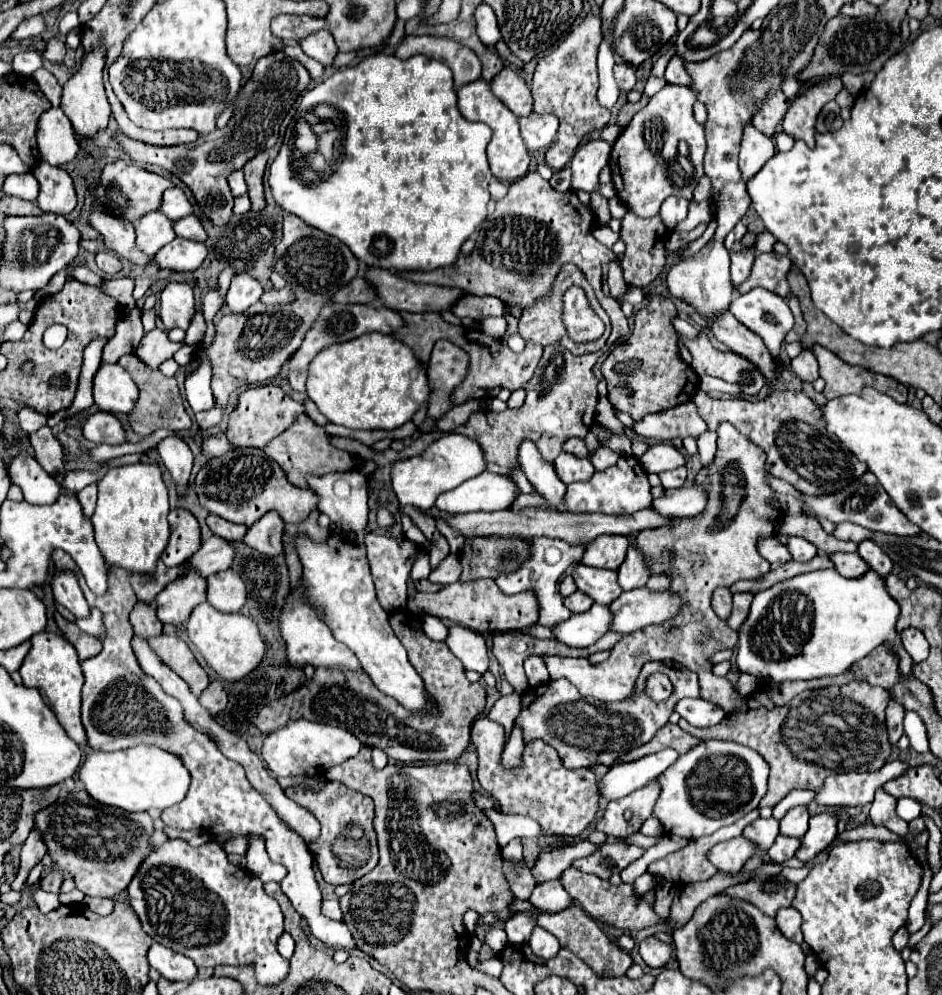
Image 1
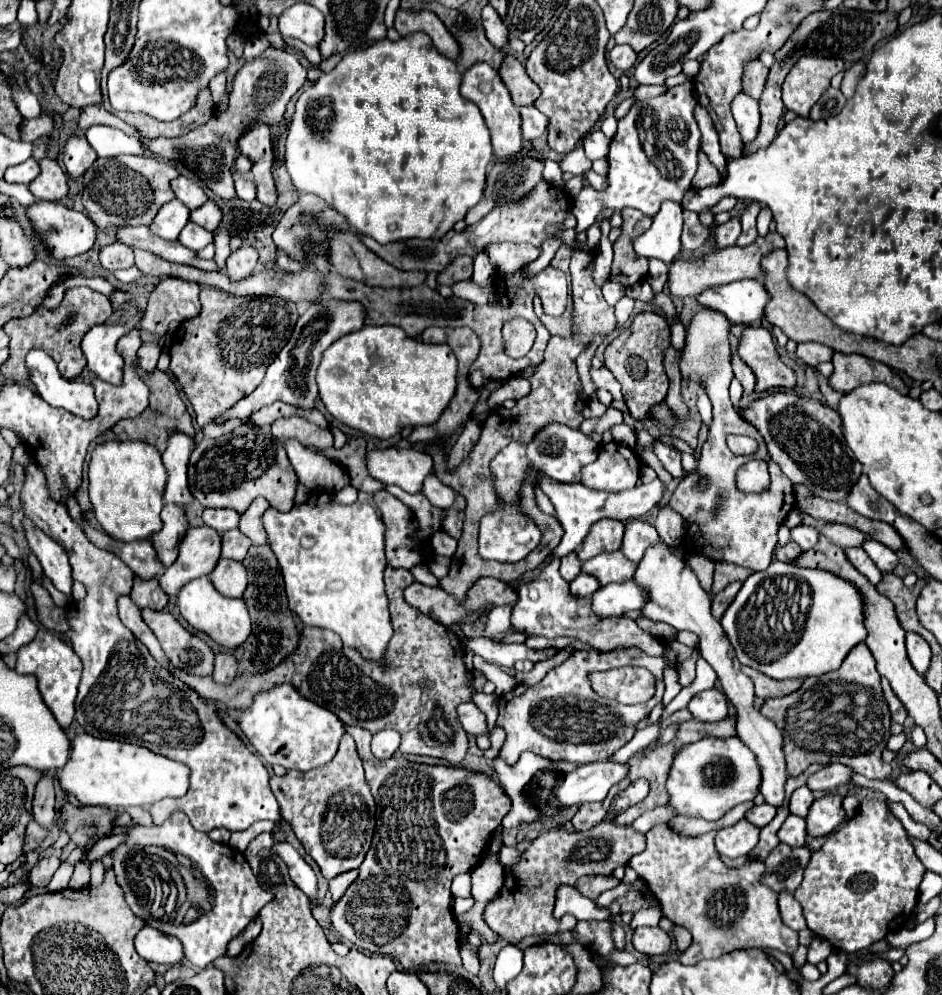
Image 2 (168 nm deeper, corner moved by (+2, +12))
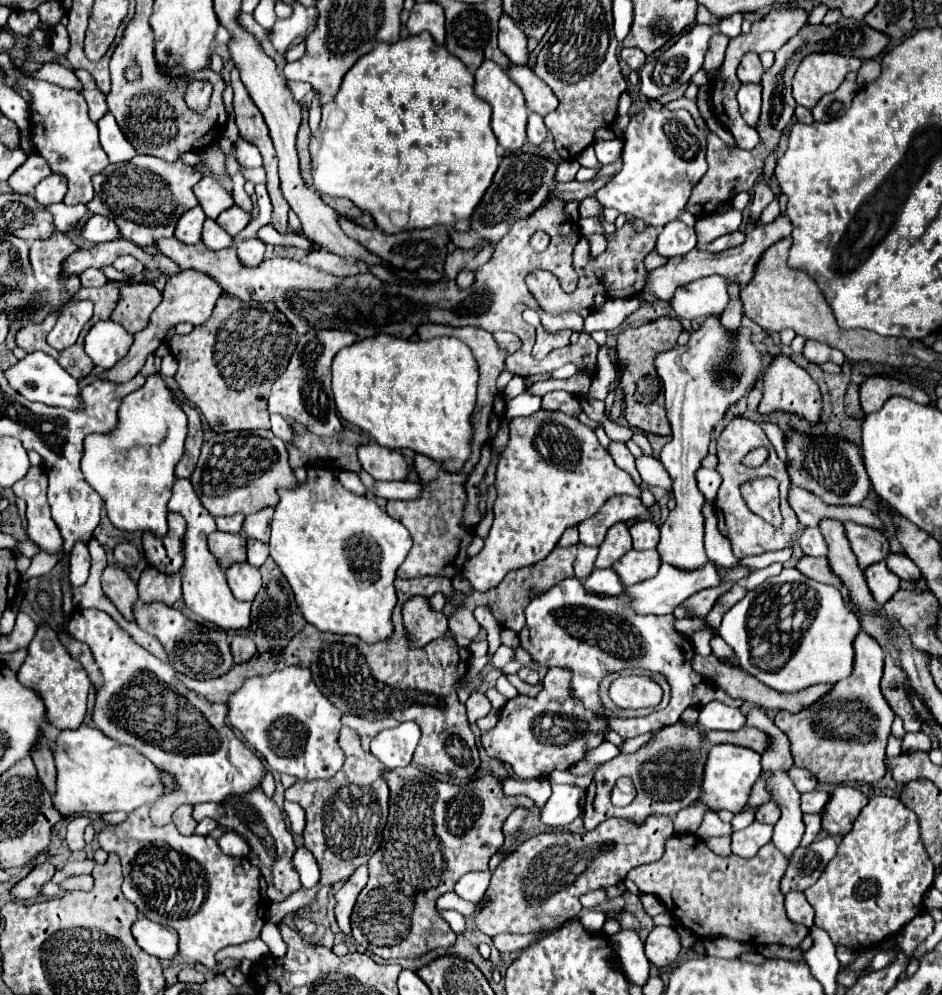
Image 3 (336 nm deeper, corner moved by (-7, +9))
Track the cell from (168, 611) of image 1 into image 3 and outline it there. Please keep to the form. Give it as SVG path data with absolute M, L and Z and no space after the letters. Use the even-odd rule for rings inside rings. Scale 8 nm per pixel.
M215 531L209 535L209 551L217 559L219 567L227 569L237 561L245 561L245 539L241 535Z

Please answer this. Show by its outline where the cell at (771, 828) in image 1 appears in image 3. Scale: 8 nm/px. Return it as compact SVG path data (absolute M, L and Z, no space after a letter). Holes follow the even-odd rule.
M769 801L769 803L765 803L765 805L761 805L761 807L757 809L755 819L757 819L759 823L775 825L775 823L777 823L777 819L779 819L779 815L781 815L781 811L779 811L779 809Z

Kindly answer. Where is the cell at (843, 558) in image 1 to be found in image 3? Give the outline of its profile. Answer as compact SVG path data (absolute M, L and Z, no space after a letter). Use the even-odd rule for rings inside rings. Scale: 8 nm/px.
M883 561L869 565L865 569L865 579L879 605L883 605L887 599L893 597L893 593L899 589L899 581L901 581L897 575L893 575L887 569L887 565Z

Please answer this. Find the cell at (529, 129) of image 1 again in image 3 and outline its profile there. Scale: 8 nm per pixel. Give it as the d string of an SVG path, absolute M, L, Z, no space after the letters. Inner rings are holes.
M531 113L529 123L527 123L527 139L529 139L529 143L541 145L545 141L545 135L547 135L547 127L543 123L543 117L537 115L537 113Z

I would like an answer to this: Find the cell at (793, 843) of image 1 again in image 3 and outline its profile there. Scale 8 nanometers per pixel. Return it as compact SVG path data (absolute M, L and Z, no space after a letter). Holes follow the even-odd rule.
M803 815L803 821L805 821L805 835L801 839L801 845L809 845L815 841L817 833L821 831L821 815Z

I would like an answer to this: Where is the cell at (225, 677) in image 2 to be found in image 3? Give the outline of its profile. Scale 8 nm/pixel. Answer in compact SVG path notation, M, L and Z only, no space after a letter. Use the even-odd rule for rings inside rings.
M235 635L231 641L231 653L233 653L233 663L239 665L239 663L247 663L249 659L253 659L257 649L255 649L255 643L251 639Z

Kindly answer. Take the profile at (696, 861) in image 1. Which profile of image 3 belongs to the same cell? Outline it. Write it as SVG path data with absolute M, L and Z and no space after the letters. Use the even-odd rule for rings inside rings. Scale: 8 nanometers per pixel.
M673 833L665 841L665 855L655 863L635 867L627 879L631 879L639 891L657 895L667 911L699 939L727 937L741 943L753 941L755 947L771 943L799 947L809 935L809 929L793 923L785 913L783 893L779 891L785 869L787 857L777 851L773 843L767 843L753 859L735 855L725 859L715 855L697 835Z

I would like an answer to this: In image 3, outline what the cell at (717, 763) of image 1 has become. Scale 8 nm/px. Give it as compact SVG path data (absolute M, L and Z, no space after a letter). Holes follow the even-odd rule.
M713 745L709 749L709 757L705 763L705 773L703 773L703 785L701 785L701 797L697 799L711 811L721 811L727 809L731 813L739 813L745 809L745 803L751 797L753 785L761 777L761 765L759 765L761 755L755 753L753 749L739 747L739 745Z

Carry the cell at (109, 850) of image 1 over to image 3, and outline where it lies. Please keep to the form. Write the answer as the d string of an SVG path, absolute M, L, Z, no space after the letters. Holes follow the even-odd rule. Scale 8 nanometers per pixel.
M81 875L81 877L71 877L65 883L61 883L63 889L69 891L91 891L93 887L93 877L91 875Z

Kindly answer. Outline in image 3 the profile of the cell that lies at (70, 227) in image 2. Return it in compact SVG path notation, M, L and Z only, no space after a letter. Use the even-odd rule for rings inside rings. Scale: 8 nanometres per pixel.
M91 215L85 225L81 227L81 237L93 245L99 245L103 241L113 241L119 237L117 225L113 219L103 217L103 215Z

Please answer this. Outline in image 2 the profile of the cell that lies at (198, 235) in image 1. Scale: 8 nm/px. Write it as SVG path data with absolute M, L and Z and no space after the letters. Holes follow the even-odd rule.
M206 202L204 206L190 212L190 220L200 224L202 228L214 232L218 228L220 220L222 220L222 210L220 210L220 206L216 202Z

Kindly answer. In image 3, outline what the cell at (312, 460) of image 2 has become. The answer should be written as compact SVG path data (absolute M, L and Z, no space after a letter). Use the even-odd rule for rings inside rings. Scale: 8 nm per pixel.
M271 415L271 431L283 439L287 445L293 443L293 429L289 427L289 423L281 417L281 415Z

